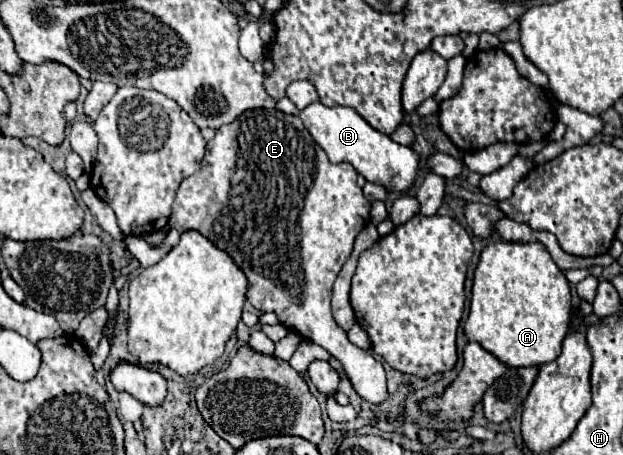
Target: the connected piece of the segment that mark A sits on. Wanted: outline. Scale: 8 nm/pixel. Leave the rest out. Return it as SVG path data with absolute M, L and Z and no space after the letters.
M499 241L481 251L471 291L471 311L463 329L469 341L477 341L509 367L535 367L551 363L561 355L561 343L569 329L571 289L563 271L551 259L543 243L513 243Z

